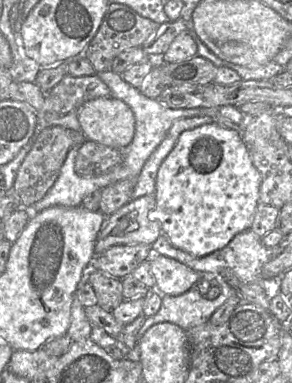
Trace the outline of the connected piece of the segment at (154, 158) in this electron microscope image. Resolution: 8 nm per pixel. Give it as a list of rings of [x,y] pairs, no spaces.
[[[209,116],[190,117],[177,120],[170,127],[165,138],[145,163],[132,192],[132,200],[146,195],[154,195],[159,168],[175,147],[181,133],[202,125],[212,124]]]

